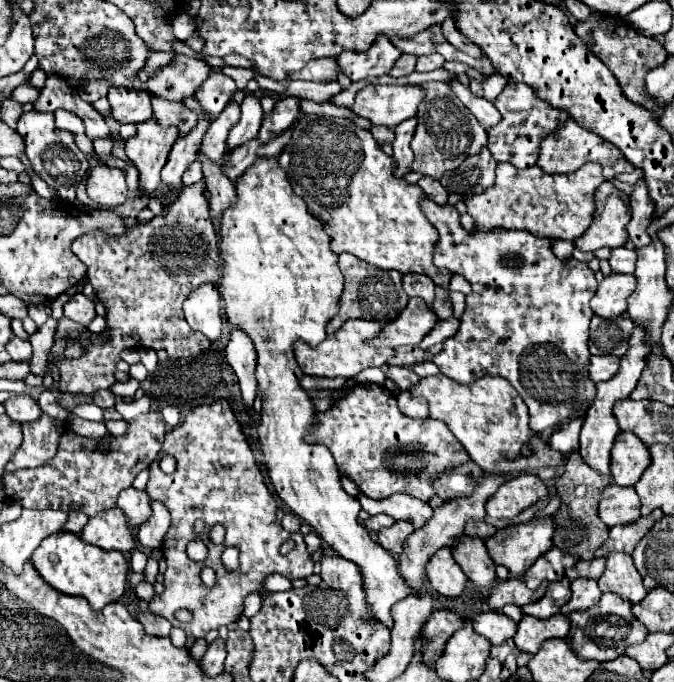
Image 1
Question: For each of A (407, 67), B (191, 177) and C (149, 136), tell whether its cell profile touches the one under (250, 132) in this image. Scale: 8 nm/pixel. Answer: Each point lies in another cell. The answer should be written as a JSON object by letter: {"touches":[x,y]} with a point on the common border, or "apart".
{"A":"apart","B":"apart","C":"apart"}

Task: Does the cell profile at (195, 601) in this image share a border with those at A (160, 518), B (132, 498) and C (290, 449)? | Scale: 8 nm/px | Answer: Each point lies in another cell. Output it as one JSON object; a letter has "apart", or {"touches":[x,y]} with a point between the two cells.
{"A":{"touches":[169,515]},"B":{"touches":[147,494]},"C":{"touches":[274,494]}}

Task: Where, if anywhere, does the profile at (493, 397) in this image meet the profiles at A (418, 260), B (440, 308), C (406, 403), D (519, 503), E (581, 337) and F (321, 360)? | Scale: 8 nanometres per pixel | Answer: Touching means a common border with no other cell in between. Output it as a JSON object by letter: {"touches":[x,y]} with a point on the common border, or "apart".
{"A":"apart","B":"apart","C":{"touches":[420,398]},"D":{"touches":[523,472]},"E":{"touches":[507,381]},"F":"apart"}

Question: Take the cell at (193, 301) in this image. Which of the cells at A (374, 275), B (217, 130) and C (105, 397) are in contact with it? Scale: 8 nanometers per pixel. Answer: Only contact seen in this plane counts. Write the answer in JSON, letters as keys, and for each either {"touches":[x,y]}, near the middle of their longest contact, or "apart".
{"A":"apart","B":"apart","C":"apart"}

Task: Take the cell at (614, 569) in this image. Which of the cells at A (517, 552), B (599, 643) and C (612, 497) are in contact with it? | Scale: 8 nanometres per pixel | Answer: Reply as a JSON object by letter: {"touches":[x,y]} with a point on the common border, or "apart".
{"A":"apart","B":{"touches":[620,596]},"C":"apart"}

